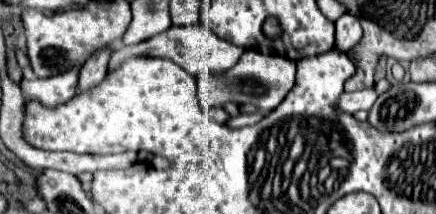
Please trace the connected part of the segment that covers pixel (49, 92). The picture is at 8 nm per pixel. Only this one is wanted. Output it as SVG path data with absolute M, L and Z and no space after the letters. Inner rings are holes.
M78 69L50 77L50 79L26 79L22 77L20 89L26 101L38 101L44 107L58 107L60 103L70 101L76 95L76 77Z

